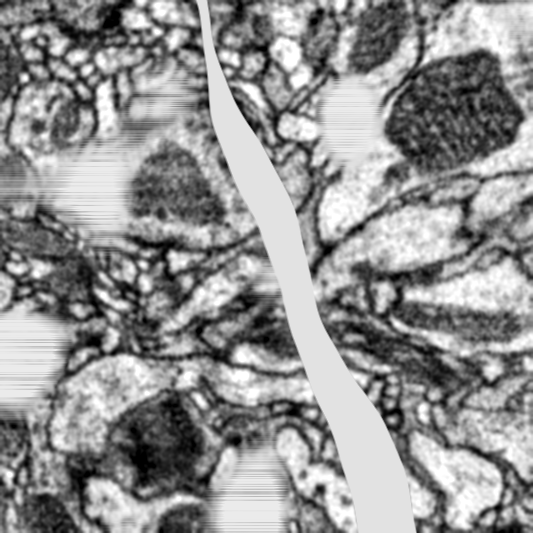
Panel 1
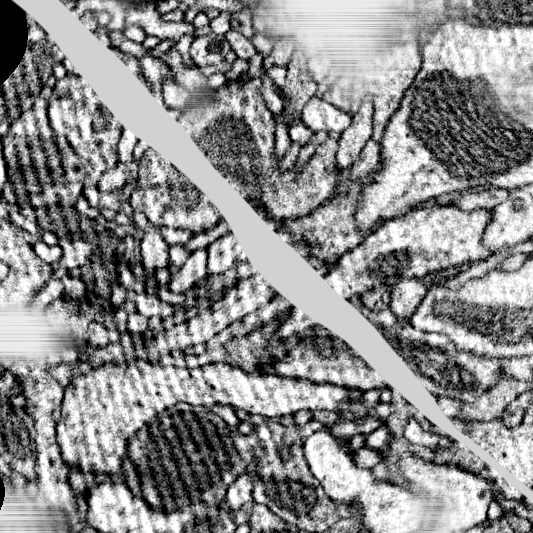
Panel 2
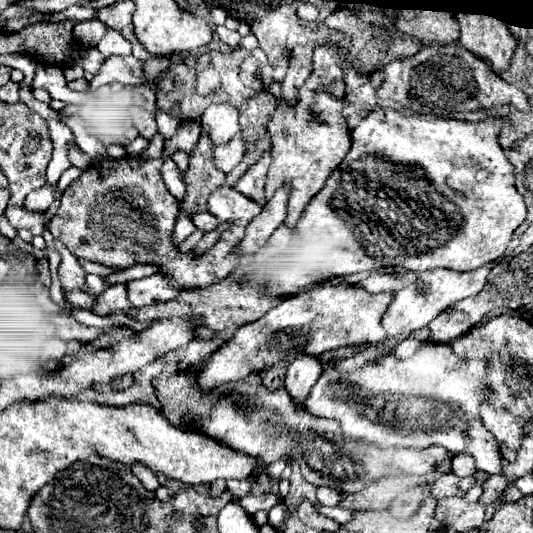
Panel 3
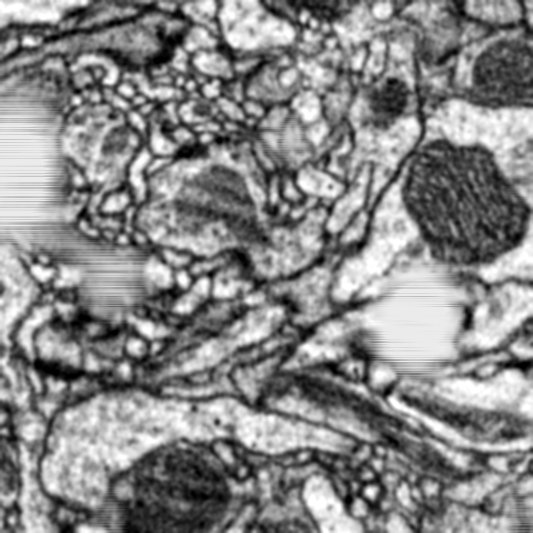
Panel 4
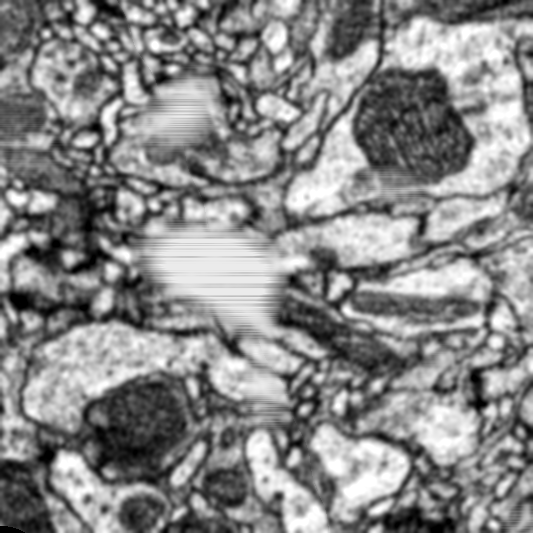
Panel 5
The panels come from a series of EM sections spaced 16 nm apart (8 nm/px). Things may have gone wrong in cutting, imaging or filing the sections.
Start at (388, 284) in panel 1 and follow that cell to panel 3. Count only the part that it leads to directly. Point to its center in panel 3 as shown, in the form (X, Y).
(300, 375)

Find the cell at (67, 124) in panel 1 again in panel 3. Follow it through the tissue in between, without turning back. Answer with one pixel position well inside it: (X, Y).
(17, 136)

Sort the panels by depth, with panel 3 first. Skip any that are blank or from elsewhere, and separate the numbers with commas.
3, 2, 4, 5, 1

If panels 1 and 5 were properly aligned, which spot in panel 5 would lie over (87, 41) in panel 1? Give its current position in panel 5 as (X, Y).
(116, 20)

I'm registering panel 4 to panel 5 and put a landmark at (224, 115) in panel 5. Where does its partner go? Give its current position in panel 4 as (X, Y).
(266, 193)

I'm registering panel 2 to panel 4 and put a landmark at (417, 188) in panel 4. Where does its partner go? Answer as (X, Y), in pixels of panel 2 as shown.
(420, 119)

